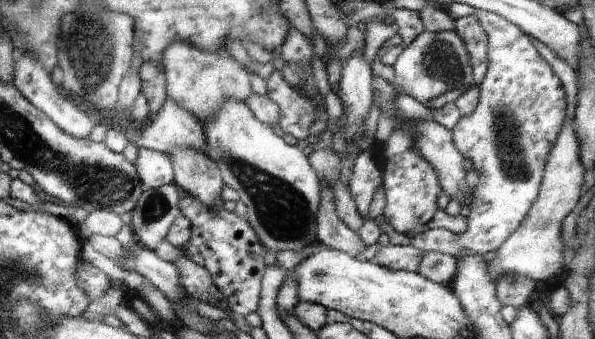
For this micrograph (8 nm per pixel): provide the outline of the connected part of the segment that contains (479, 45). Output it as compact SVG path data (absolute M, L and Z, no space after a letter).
M461 16L454 21L454 30L463 40L470 57L475 84L480 84L488 68L488 37L475 16Z

